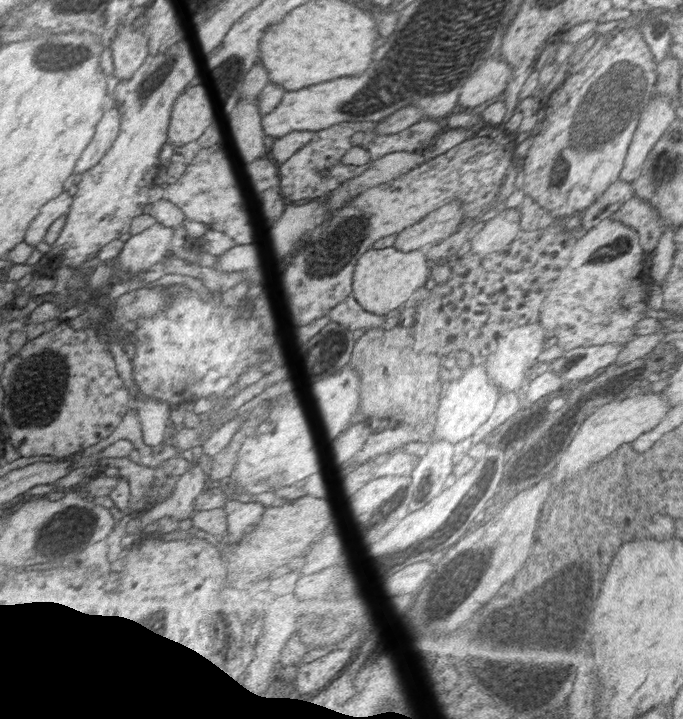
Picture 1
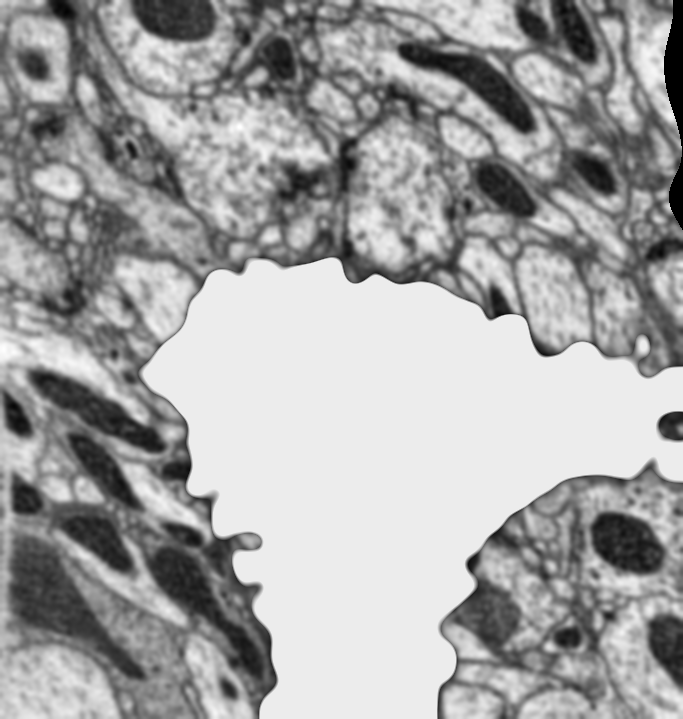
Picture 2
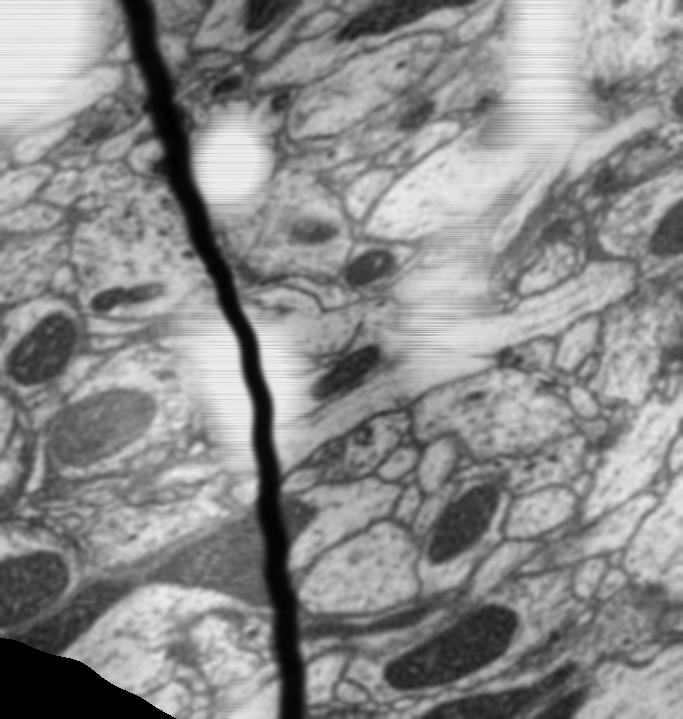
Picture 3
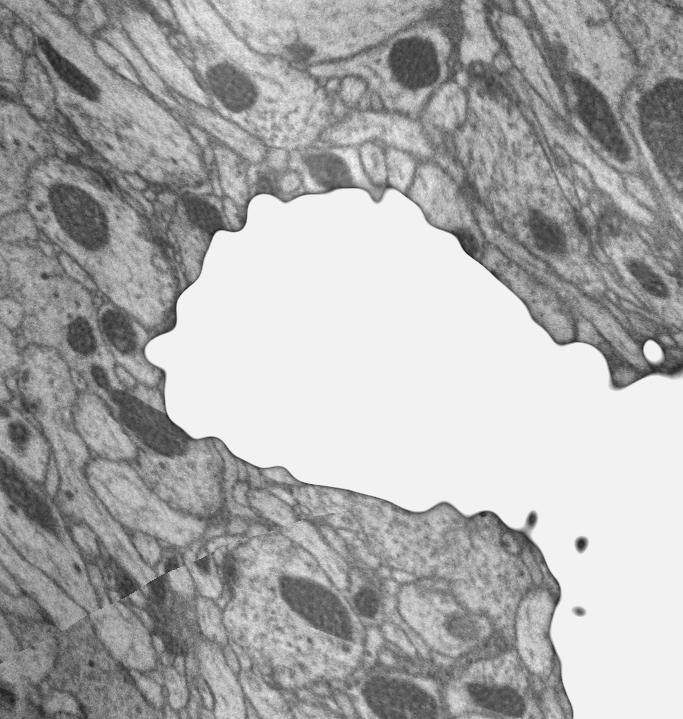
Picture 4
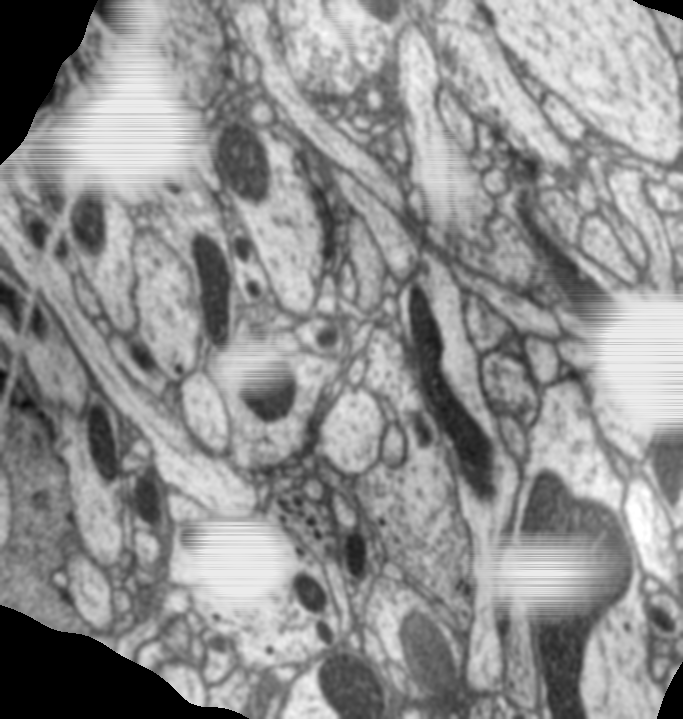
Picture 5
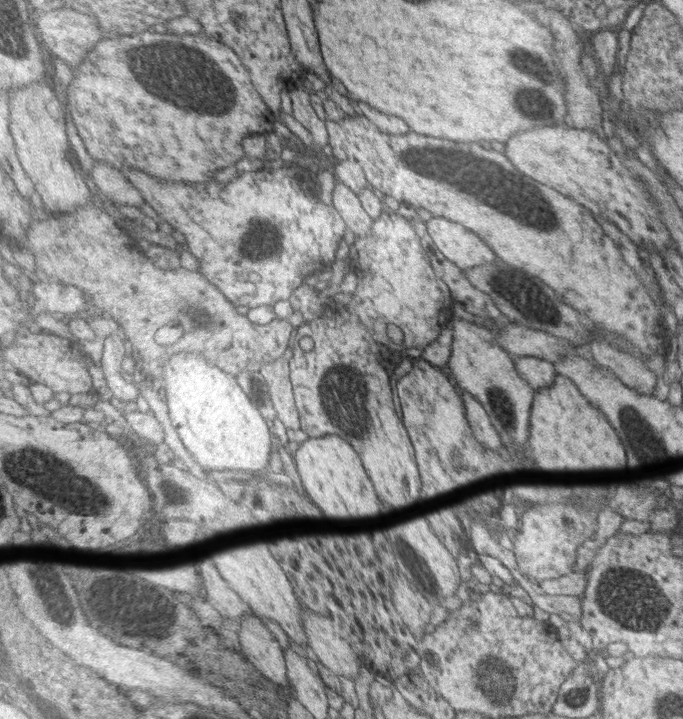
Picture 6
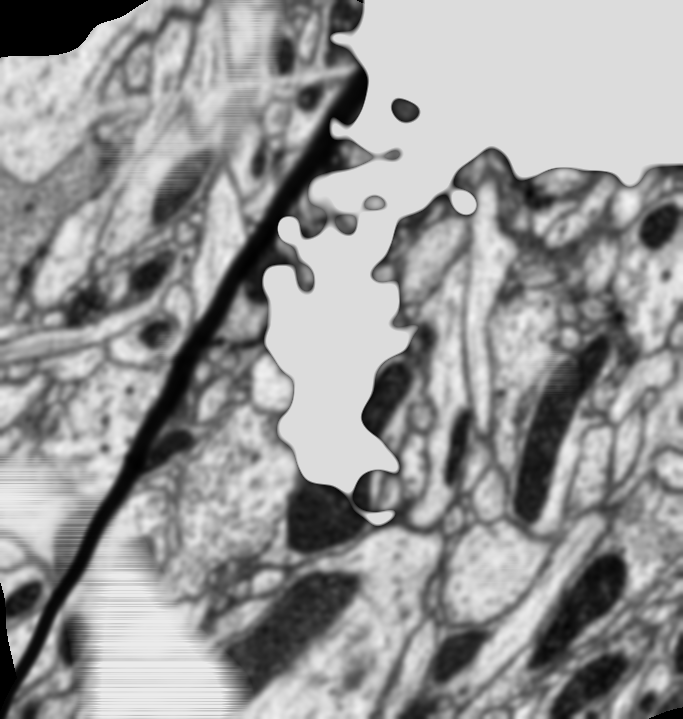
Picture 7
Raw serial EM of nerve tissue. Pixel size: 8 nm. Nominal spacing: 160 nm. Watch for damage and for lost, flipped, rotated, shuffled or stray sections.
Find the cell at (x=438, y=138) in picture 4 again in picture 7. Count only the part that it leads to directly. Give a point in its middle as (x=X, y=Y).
(x=670, y=469)

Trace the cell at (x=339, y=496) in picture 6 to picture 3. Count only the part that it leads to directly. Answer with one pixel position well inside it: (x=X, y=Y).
(x=323, y=329)

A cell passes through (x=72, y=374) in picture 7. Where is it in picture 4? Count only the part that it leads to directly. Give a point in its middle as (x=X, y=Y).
(x=211, y=620)

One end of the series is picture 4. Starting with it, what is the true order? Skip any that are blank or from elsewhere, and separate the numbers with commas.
4, 7, 5, 3, 1, 2, 6

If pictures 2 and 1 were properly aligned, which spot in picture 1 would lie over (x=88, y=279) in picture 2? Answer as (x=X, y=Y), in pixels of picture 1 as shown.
(x=302, y=486)

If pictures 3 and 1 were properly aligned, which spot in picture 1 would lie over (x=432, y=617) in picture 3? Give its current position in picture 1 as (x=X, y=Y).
(x=221, y=28)

